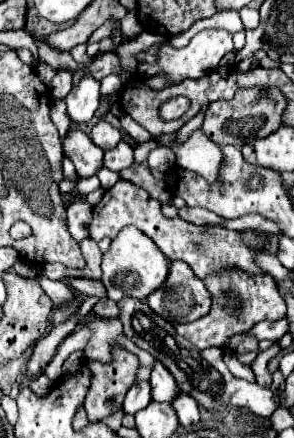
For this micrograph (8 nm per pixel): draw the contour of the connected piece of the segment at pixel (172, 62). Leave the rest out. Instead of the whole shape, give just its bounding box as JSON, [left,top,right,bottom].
[139,29,233,83]

